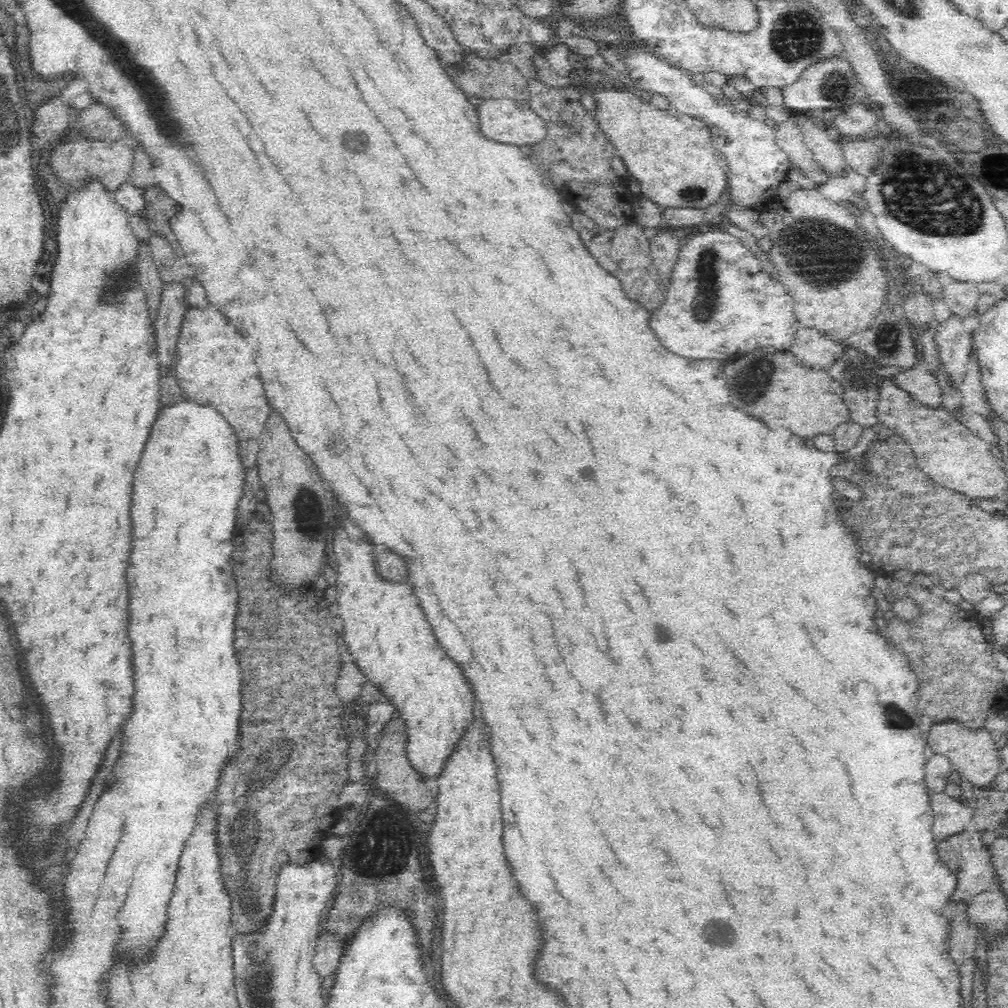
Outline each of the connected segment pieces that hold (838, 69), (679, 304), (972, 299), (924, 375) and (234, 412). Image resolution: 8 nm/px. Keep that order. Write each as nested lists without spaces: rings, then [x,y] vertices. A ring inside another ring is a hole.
[[[838,52],[818,60],[814,64],[808,64],[808,68],[804,69],[800,78],[793,85],[781,89],[781,92],[786,108],[803,112],[820,108],[831,115],[834,112],[843,110],[844,107],[849,108],[852,96],[855,98],[860,92],[859,87],[859,78],[854,67],[842,53]]]
[[[726,231],[700,232],[683,242],[670,281],[662,284],[657,292],[662,303],[651,307],[651,328],[668,350],[680,356],[728,360],[736,354],[754,352],[760,346],[790,350],[794,334],[798,332],[798,320],[794,320],[792,314],[792,298],[784,292],[779,280],[762,272],[761,262],[740,240]]]
[[[954,282],[946,286],[942,294],[952,315],[962,320],[975,312],[980,296],[977,284],[964,284],[964,282]]]
[[[910,369],[894,376],[895,383],[911,396],[930,408],[941,408],[942,395],[938,379],[931,371]]]
[[[212,308],[204,312],[188,310],[186,316],[183,316],[177,340],[177,359],[172,370],[176,374],[178,386],[182,388],[184,400],[196,402],[200,406],[206,404],[218,410],[222,418],[232,426],[238,440],[258,440],[270,416],[270,406],[264,400],[264,388],[256,376],[252,354],[246,352],[252,348],[252,338],[248,338],[246,332],[244,344],[242,336],[242,328],[240,334],[236,328],[228,328],[228,324],[224,324],[224,320],[220,320],[220,314],[212,312]]]

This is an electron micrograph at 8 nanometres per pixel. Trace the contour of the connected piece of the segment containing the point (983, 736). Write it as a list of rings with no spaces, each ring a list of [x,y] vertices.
[[[942,722],[934,724],[928,732],[928,754],[944,755],[951,763],[951,768],[957,770],[962,780],[972,782],[975,786],[987,788],[996,778],[1000,770],[1001,756],[994,747],[995,734],[982,728],[968,728],[960,723]]]

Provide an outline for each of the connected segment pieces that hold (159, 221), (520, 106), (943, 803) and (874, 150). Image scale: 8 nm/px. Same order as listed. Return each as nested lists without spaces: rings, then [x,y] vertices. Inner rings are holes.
[[[159,186],[148,187],[143,192],[145,209],[142,216],[146,219],[151,235],[168,238],[174,243],[168,228],[169,218],[176,213],[173,200]]]
[[[510,98],[485,99],[477,106],[481,131],[484,136],[503,144],[514,144],[518,147],[538,145],[548,135],[547,122],[529,105],[528,101]]]
[[[945,793],[929,797],[932,809],[932,838],[938,843],[968,830],[973,820],[973,805],[958,802]]]
[[[871,137],[841,140],[843,157],[847,169],[856,171],[866,180],[876,174],[874,164],[884,164],[882,145],[879,140]],[[872,168],[872,170],[870,170]]]

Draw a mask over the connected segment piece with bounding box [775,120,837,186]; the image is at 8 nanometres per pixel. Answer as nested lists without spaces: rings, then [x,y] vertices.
[[[788,120],[776,126],[775,140],[777,146],[788,156],[792,166],[800,168],[806,178],[815,184],[822,186],[830,182],[837,174],[826,171],[816,159],[813,151],[803,143],[800,131],[794,127],[794,123]]]

